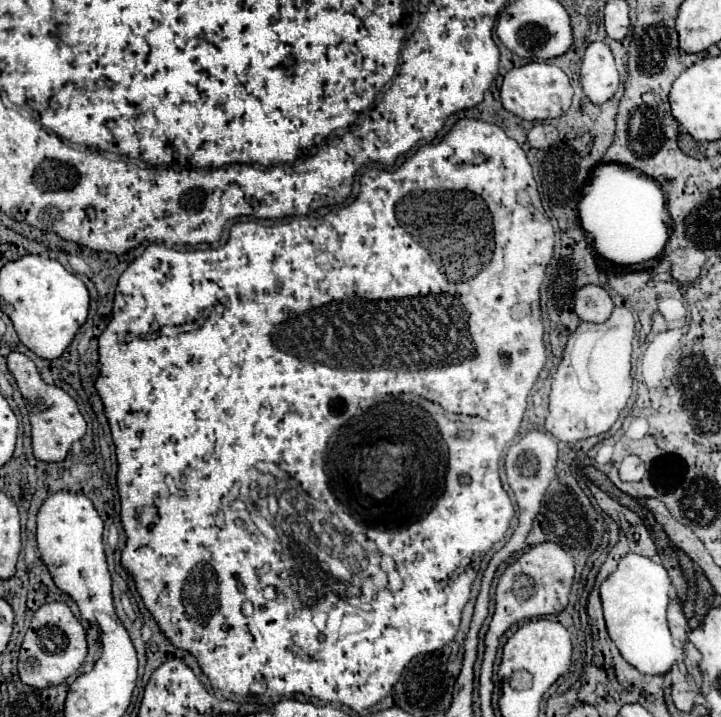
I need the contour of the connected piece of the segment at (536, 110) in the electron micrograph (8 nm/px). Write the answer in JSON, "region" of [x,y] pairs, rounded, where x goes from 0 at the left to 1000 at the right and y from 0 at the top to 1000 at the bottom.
{"region":[[[732,86],[727,92],[702,100],[693,123],[693,139],[699,153],[716,159],[724,167],[732,170],[760,167],[760,165],[774,165],[788,153],[793,142],[793,120],[788,106],[774,92],[757,86]]]}

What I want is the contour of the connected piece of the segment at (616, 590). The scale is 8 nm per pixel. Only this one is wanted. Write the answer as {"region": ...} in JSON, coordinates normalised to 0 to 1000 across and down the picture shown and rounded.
{"region":[[[879,770],[868,773],[857,784],[857,792],[832,817],[843,884],[865,921],[885,932],[890,940],[924,940],[935,923],[940,926],[949,921],[949,909],[932,895],[924,870],[924,845],[929,837],[926,826],[929,806],[921,789]]]}

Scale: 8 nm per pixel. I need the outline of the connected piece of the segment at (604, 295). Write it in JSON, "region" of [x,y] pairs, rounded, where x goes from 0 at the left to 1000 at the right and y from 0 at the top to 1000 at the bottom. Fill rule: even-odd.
{"region":[[[810,399],[799,407],[796,418],[796,435],[804,446],[813,449],[838,449],[843,446],[852,424],[843,413],[843,407],[835,399]]]}

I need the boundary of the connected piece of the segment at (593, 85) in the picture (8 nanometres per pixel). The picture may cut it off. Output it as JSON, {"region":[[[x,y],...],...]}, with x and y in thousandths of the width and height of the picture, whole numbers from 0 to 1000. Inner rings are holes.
{"region":[[[821,59],[813,67],[804,95],[804,117],[824,145],[835,145],[852,134],[857,123],[857,100],[849,73],[838,59]]]}

